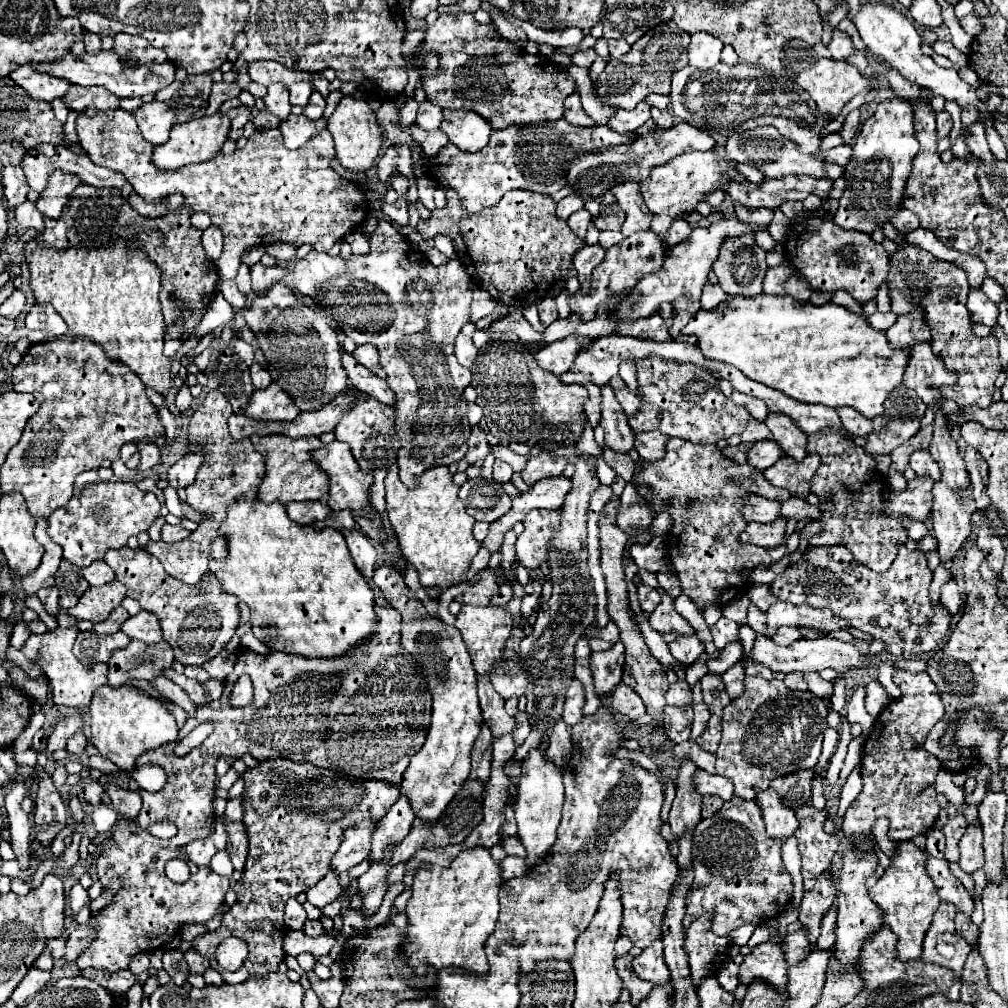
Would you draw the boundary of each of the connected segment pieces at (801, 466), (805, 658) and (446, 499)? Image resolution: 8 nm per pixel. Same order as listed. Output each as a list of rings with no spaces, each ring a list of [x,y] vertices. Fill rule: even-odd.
[[[817,454],[807,456],[803,462],[795,462],[789,456],[783,456],[781,462],[769,466],[769,470],[763,472],[763,476],[779,488],[785,488],[791,492],[791,496],[807,498],[811,488],[811,478],[815,470],[819,468],[821,458]]]
[[[757,636],[753,652],[749,658],[743,660],[743,666],[749,664],[765,664],[769,666],[773,672],[781,672],[781,674],[791,674],[791,672],[821,672],[823,668],[833,668],[839,674],[847,672],[847,670],[855,670],[855,668],[865,668],[867,660],[865,656],[861,656],[859,648],[851,642],[841,642],[837,638],[815,638],[815,640],[797,640],[791,646],[777,646],[771,638],[765,636]]]
[[[397,463],[391,465],[389,469],[385,478],[386,511],[389,522],[399,538],[401,552],[417,568],[423,588],[437,586],[439,590],[447,590],[449,586],[453,586],[457,582],[457,578],[461,574],[465,574],[469,570],[471,558],[479,552],[479,542],[473,538],[475,518],[467,514],[465,504],[459,500],[459,496],[457,496],[459,486],[453,484],[453,476],[447,470],[447,466],[437,466],[437,468],[425,470],[417,480],[417,488],[407,488],[401,484]]]

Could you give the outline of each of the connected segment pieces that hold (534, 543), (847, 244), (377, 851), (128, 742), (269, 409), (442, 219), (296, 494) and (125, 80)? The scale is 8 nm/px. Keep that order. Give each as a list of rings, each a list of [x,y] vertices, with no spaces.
[[[531,510],[525,520],[525,532],[517,538],[517,558],[535,576],[535,570],[547,560],[547,544],[553,532],[559,528],[561,510]]]
[[[813,218],[803,222],[807,226],[803,236],[793,236],[787,242],[787,256],[813,290],[849,292],[857,302],[865,304],[877,296],[877,290],[887,280],[889,254],[885,248],[871,240],[869,234],[857,230],[841,230],[835,222]]]
[[[399,796],[397,802],[379,820],[379,830],[377,830],[377,834],[373,834],[373,852],[369,854],[369,860],[381,858],[385,838],[387,838],[387,842],[389,842],[389,838],[403,840],[409,834],[413,820],[415,820],[415,814],[413,814],[413,808],[409,804],[409,798]]]
[[[131,684],[111,688],[103,686],[97,690],[91,702],[91,742],[99,750],[99,754],[111,760],[117,768],[131,772],[135,768],[135,760],[155,750],[163,744],[175,742],[177,738],[177,724],[173,714],[155,698],[147,696],[145,692],[137,690]]]
[[[273,382],[269,388],[253,392],[245,416],[255,420],[295,420],[299,412],[293,398]]]
[[[511,190],[505,198],[479,214],[465,214],[457,200],[447,200],[443,210],[433,210],[427,220],[419,220],[419,234],[433,238],[437,234],[451,236],[461,262],[465,262],[467,274],[479,288],[487,290],[497,302],[505,306],[523,308],[537,302],[551,290],[557,280],[569,280],[575,276],[573,254],[583,248],[579,240],[553,210],[551,196],[529,194],[529,190]]]
[[[269,434],[269,436],[251,436],[251,442],[257,452],[265,456],[265,478],[259,486],[259,498],[263,502],[301,502],[301,500],[319,500],[323,494],[329,492],[329,478],[323,468],[319,468],[311,452],[321,448],[323,442],[317,436],[303,436],[303,438],[289,438],[285,434]]]
[[[113,50],[99,52],[99,54],[81,54],[81,56],[67,54],[67,56],[61,56],[57,60],[53,60],[53,62],[31,62],[31,66],[37,72],[63,78],[71,84],[103,86],[119,98],[135,98],[135,96],[143,96],[143,94],[149,94],[149,92],[159,92],[161,88],[169,86],[175,80],[173,62],[163,62],[163,64],[151,62],[151,64],[141,64],[141,66],[129,66],[129,64],[123,64]]]

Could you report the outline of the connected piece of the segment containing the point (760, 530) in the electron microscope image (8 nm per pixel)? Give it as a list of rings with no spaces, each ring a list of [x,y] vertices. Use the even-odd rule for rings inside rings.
[[[777,518],[771,524],[757,524],[757,522],[747,522],[747,532],[743,534],[745,542],[757,544],[763,548],[775,548],[785,542],[785,518]]]

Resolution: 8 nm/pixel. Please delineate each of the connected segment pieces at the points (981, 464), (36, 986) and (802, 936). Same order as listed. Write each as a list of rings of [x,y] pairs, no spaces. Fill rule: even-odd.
[[[960,439],[957,441],[957,447],[965,450],[965,464],[967,464],[967,472],[971,476],[971,484],[973,484],[973,496],[975,502],[979,506],[979,510],[987,510],[989,508],[989,496],[985,492],[987,486],[987,462],[981,454],[977,454],[975,448],[965,446],[965,441]]]
[[[31,968],[29,974],[25,974],[25,978],[21,980],[21,984],[15,988],[15,992],[11,994],[11,998],[17,1002],[17,1006],[23,1006],[23,1004],[29,1002],[49,980],[51,980],[51,972],[39,970],[39,968]]]
[[[797,930],[793,934],[787,934],[785,938],[785,956],[789,964],[797,964],[805,960],[811,952],[811,942],[807,938],[807,930]]]

